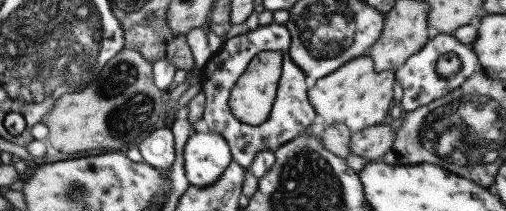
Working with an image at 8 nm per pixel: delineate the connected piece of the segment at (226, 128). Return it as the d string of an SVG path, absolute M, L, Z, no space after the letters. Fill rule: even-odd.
M272 22L268 25L258 25L251 31L227 40L224 39L220 50L211 54L203 65L200 84L202 93L205 95L205 107L201 119L204 120L209 131L218 133L226 140L233 162L244 169L250 166L256 153L262 152L264 149L274 152L275 149L278 149L278 146L302 134L306 127L318 120L308 102L304 72L288 55L289 45L290 35L283 24ZM260 51L278 51L282 54L281 73L275 90L275 101L268 118L260 125L245 127L231 116L227 107L227 100L234 82L244 72L244 68L246 68L250 59Z

